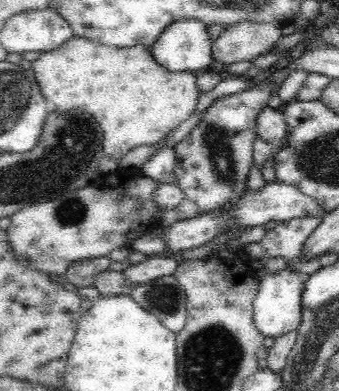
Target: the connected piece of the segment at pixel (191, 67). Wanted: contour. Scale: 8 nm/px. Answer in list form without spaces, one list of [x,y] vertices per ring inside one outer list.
[[[177,19],[169,27],[163,29],[163,33],[157,37],[155,43],[149,48],[155,61],[167,68],[167,71],[199,71],[209,69],[215,64],[212,55],[213,40],[207,33],[206,24],[197,19]]]

